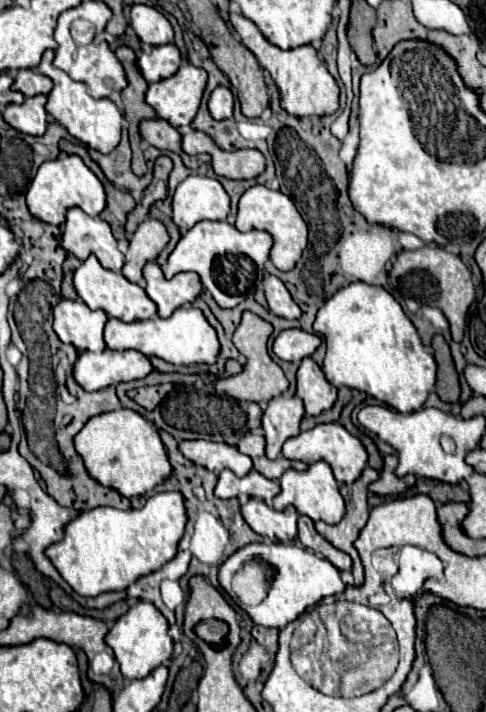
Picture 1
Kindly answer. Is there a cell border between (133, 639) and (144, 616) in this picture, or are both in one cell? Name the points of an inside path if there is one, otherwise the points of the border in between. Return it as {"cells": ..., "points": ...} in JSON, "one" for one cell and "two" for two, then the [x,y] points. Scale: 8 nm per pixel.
{"cells":"one","points":[[135,627]]}

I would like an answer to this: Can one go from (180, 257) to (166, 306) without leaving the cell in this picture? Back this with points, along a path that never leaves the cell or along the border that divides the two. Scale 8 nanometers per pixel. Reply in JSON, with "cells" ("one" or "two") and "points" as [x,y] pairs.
{"cells":"two","points":[[163,267],[166,279],[172,279],[178,273],[196,272],[200,276],[204,289]]}

